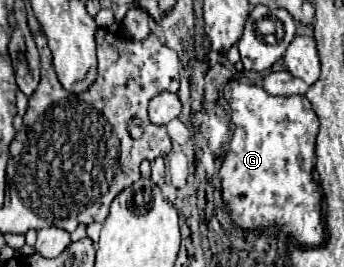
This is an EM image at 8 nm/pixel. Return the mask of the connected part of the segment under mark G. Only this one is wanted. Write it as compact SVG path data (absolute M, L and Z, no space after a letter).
M237 80L227 82L223 90L225 100L231 106L231 122L235 126L229 150L223 158L219 178L221 196L231 214L231 220L247 232L271 232L279 230L287 238L295 238L301 248L317 248L325 242L321 190L313 180L315 164L315 136L319 132L319 120L305 96L273 96L263 86L241 84Z

